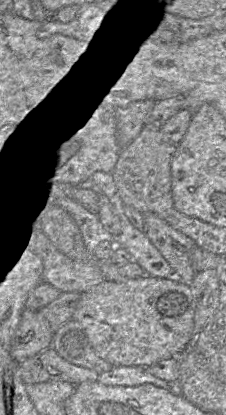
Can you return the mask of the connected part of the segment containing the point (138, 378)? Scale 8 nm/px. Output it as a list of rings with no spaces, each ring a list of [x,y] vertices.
[[[113,367],[111,370],[98,375],[100,384],[106,386],[124,386],[134,387],[143,384],[152,384],[163,389],[165,380],[159,379],[151,375],[144,367]]]

